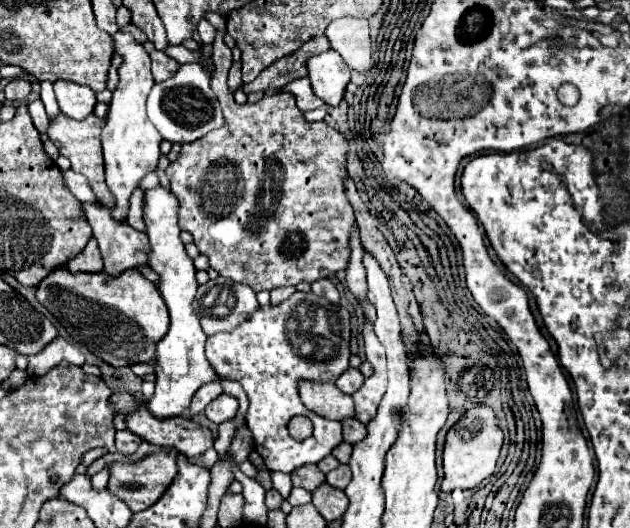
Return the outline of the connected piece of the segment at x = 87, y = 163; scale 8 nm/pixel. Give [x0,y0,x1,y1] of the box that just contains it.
[47,115,115,209]

